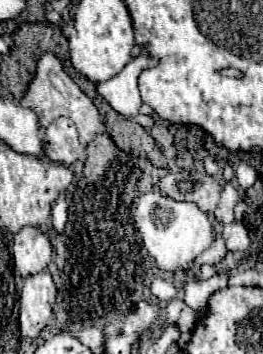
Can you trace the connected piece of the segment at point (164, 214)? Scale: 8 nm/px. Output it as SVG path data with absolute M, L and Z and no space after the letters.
M150 192L140 198L138 208L134 212L136 228L142 234L144 246L154 256L156 266L164 272L188 272L194 266L196 256L200 256L206 248L210 248L214 240L214 230L206 212L202 212L192 202L176 202L164 194Z

